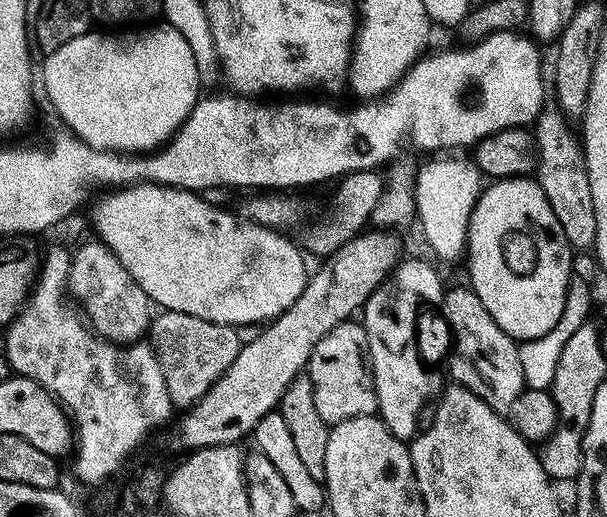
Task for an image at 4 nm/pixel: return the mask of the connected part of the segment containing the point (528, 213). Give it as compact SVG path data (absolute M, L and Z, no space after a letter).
M533 177L499 178L491 181L483 189L482 193L478 195L476 204L472 208L472 216L466 233L464 262L470 265L468 285L471 290L476 292L476 296L480 296L480 300L484 303L484 308L488 308L492 320L496 320L496 324L500 324L500 328L504 328L504 332L508 332L510 338L515 340L539 338L544 336L544 332L552 332L552 328L556 328L556 320L560 320L560 312L564 312L564 300L566 299L568 284L572 277L570 254L572 255L572 248L564 236L564 228L560 228L560 220L556 220L556 212L552 212L552 204L548 204L548 196L544 196L544 188L540 188L540 184Z

